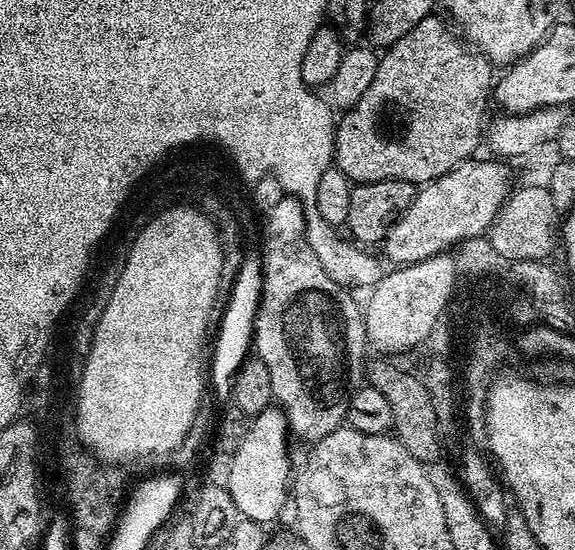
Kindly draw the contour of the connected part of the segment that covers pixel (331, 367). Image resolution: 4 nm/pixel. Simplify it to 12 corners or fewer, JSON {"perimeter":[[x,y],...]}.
{"perimeter":[[304,205],[264,222],[254,354],[293,439],[345,425],[370,343]]}

